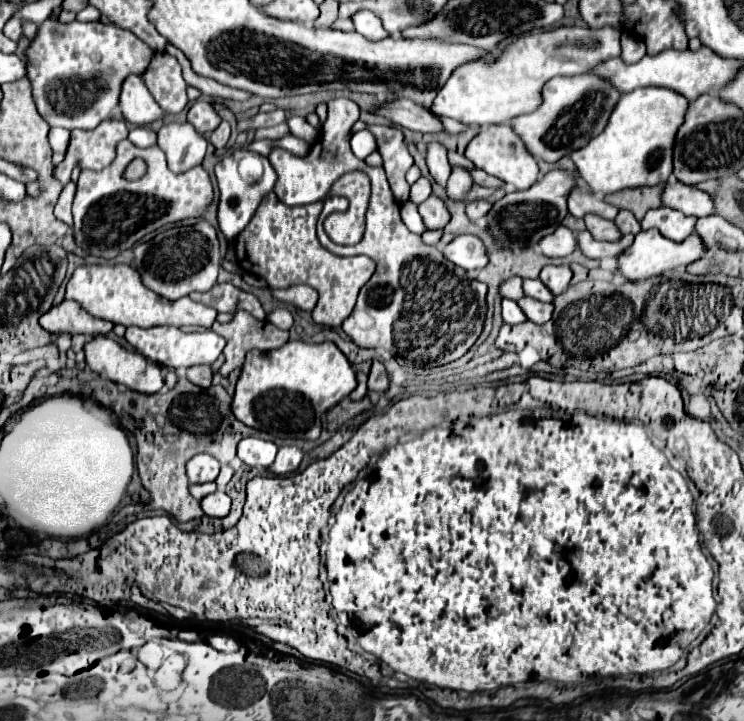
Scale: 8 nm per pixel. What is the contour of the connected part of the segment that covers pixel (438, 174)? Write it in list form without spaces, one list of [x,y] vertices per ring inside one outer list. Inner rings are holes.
[[[432,142],[428,146],[428,154],[426,154],[426,164],[428,164],[428,170],[432,174],[432,178],[440,184],[440,186],[446,186],[446,180],[450,178],[450,172],[452,172],[452,166],[446,158],[446,148],[442,144],[436,144]]]

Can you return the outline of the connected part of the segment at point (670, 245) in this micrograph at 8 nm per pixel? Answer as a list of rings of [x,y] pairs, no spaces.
[[[644,230],[644,232],[636,234],[634,244],[628,246],[626,252],[622,252],[618,256],[618,270],[626,280],[642,282],[642,280],[658,276],[666,270],[674,270],[678,266],[688,266],[702,256],[704,256],[704,246],[702,246],[702,240],[698,234],[688,236],[684,242],[672,242],[672,240],[664,238],[658,230]]]

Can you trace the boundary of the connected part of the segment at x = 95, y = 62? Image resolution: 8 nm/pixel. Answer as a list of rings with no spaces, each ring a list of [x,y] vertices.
[[[48,18],[40,24],[38,36],[26,52],[36,108],[52,128],[96,128],[118,106],[122,80],[130,74],[146,72],[152,56],[154,50],[146,42],[112,24],[78,20],[60,24],[56,18]]]

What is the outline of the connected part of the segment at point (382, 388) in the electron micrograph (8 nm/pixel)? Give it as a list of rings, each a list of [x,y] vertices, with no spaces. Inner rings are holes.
[[[374,360],[372,370],[370,370],[370,378],[368,378],[368,388],[374,390],[374,392],[386,392],[388,386],[390,386],[390,380],[388,380],[384,364]]]

